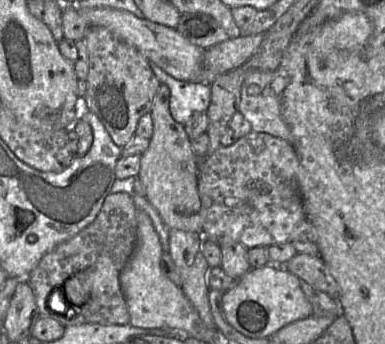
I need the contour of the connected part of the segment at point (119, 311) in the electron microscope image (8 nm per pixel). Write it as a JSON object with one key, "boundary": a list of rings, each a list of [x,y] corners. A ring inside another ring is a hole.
{"boundary":[[[110,193],[96,219],[85,229],[47,252],[25,279],[31,285],[41,316],[57,320],[64,327],[84,323],[100,325],[130,324],[130,315],[119,276],[131,258],[137,242],[136,210],[131,195]],[[83,272],[90,297],[81,307],[63,303],[63,285],[67,279]]]}

